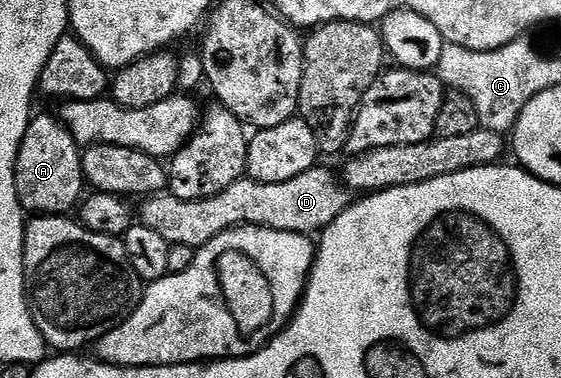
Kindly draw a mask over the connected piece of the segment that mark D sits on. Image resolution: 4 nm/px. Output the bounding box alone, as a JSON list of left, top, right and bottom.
[137,168,349,248]

